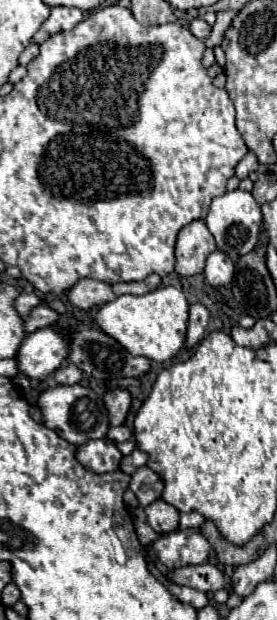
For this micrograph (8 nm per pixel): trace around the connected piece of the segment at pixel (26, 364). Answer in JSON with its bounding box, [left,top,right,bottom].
[17,326,69,380]

